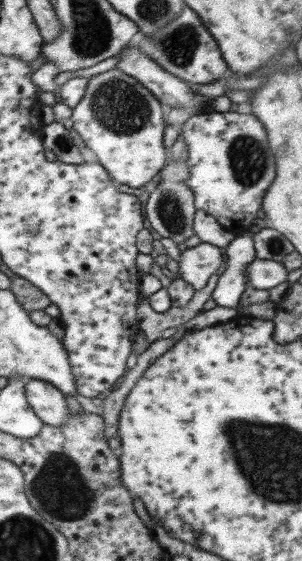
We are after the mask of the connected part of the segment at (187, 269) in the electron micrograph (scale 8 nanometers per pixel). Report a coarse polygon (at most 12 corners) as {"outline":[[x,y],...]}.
{"outline":[[210,243],[185,250],[180,278],[203,289],[224,259]]}

